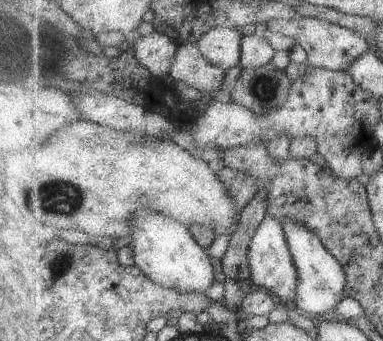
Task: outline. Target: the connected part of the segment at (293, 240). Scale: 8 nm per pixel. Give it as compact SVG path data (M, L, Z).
M288 213L283 215L282 221L298 277L297 295L293 306L313 320L329 318L345 299L347 276L344 266L325 247L323 240L310 225L296 222L288 217Z

